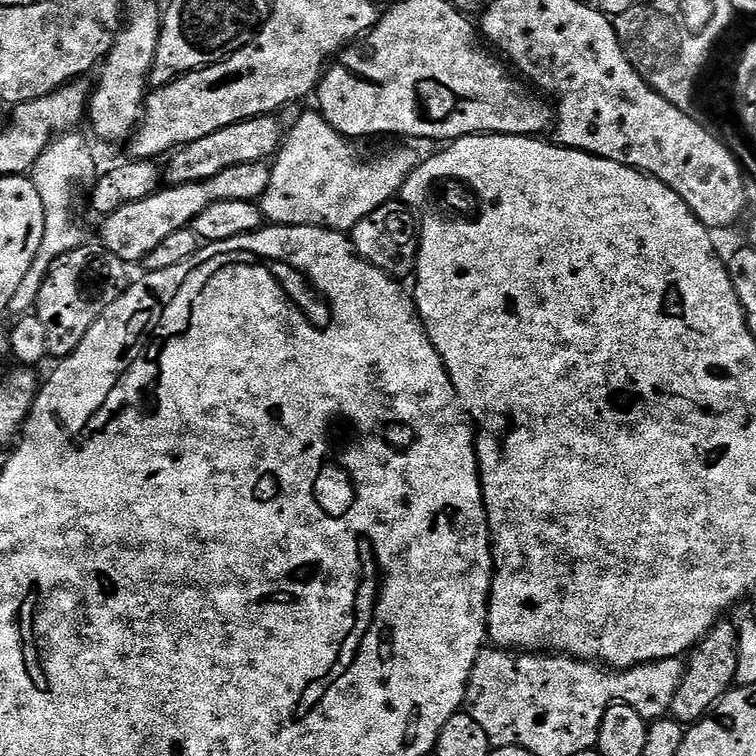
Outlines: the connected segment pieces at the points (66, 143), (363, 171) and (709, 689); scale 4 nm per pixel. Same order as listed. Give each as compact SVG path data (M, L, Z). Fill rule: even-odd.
M79 131L68 132L53 140L28 173L29 180L42 201L42 241L38 246L38 252L34 256L30 270L26 272L25 277L22 278L22 284L18 286L17 290L14 290L14 295L8 303L7 313L9 315L27 315L36 305L38 292L46 274L52 268L53 262L62 254L69 253L72 249L78 249L86 242L86 236L71 219L74 192L77 186L91 185L97 176L94 150L87 138Z
M312 110L312 112L304 112L300 116L300 121L292 128L292 133L285 135L282 140L282 147L274 157L274 163L271 165L272 173L270 174L270 182L266 186L266 190L259 198L260 212L263 214L265 221L269 225L275 226L278 224L285 224L286 226L315 226L316 228L333 228L335 232L342 232L345 234L351 233L352 228L362 218L366 218L366 214L370 214L374 210L378 210L378 206L388 203L399 193L401 186L408 180L408 175L414 171L418 163L418 156L415 156L408 148L396 148L393 152L388 152L385 156L376 156L373 160L363 160L362 157L356 153L356 148L351 139L345 138L339 132L334 130L334 126L330 126L324 121L323 116L319 111Z
M728 618L721 619L700 639L686 660L684 677L674 694L670 713L671 719L679 724L691 726L703 720L715 709L716 703L736 684L738 670L739 627L731 624Z

